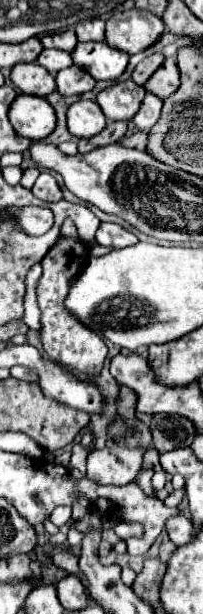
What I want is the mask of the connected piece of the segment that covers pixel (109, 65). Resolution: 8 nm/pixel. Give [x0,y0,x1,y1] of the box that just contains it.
[71,42,129,80]

